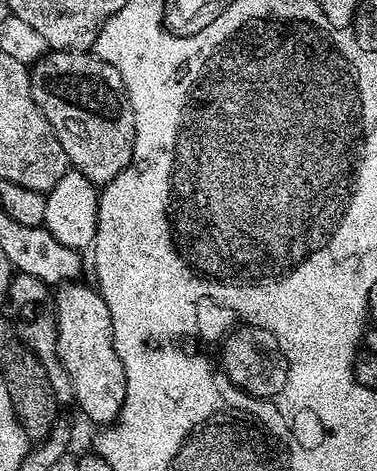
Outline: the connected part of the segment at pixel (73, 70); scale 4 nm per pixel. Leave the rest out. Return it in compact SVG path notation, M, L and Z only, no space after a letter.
M52 51L42 60L31 66L30 87L34 95L34 103L46 115L58 143L62 143L62 151L66 151L68 164L75 172L86 175L93 183L113 181L117 175L132 162L136 124L134 111L130 107L130 99L126 87L122 83L122 75L110 63L101 57L87 53L70 53Z

